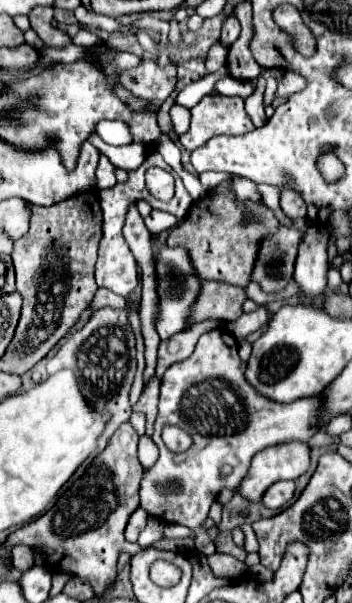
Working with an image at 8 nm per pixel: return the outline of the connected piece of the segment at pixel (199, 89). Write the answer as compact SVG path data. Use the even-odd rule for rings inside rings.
M222 66L216 74L206 74L202 80L192 82L192 84L188 84L184 90L180 90L178 96L176 96L176 102L178 102L180 106L192 108L192 106L194 106L196 102L200 102L200 98L206 96L206 94L214 88L214 84L216 84L220 78L224 78L224 76L228 76L228 68L226 68L226 66Z

